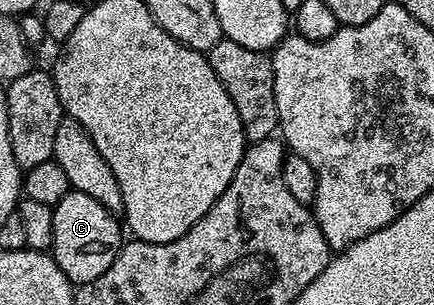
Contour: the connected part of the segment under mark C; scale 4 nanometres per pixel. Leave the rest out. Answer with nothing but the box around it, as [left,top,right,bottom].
[49,189,125,287]

